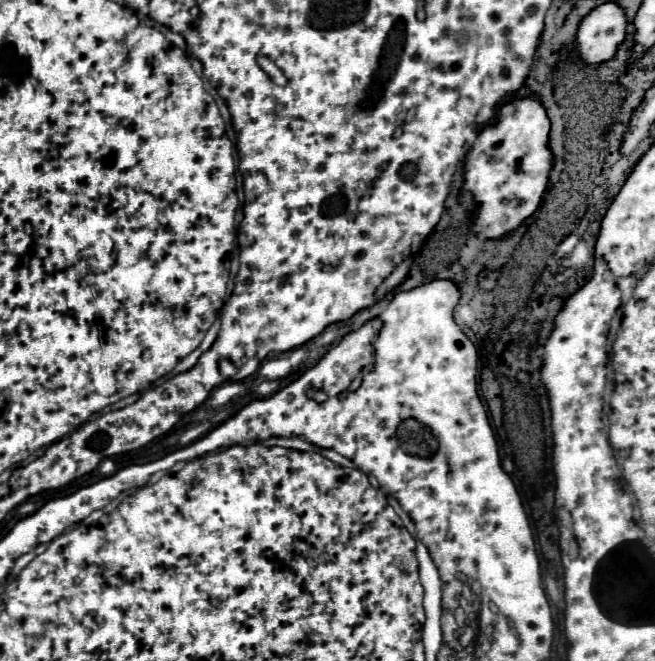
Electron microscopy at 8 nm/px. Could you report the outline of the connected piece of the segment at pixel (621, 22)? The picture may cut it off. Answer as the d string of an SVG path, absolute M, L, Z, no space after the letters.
M604 2L592 10L578 28L578 50L584 62L600 64L612 58L626 36L624 10L614 2Z

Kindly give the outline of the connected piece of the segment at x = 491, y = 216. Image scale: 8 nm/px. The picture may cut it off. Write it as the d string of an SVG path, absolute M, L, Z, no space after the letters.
M536 96L514 100L500 110L498 124L478 134L468 158L464 172L464 190L472 192L480 204L478 214L478 236L480 238L502 238L516 230L538 208L542 194L548 186L548 174L552 168L552 152L548 148L550 120Z

